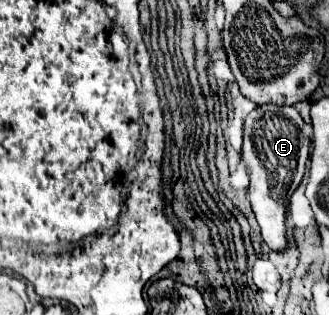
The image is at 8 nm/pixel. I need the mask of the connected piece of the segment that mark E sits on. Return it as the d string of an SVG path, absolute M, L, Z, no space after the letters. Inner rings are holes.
M263 105L249 113L245 119L245 141L243 141L243 157L251 171L251 187L249 201L257 223L261 227L263 241L269 249L281 253L289 249L291 239L287 239L289 231L285 225L287 207L293 191L299 187L301 177L305 173L305 161L309 157L311 139L301 131L303 119L293 107L277 107Z

